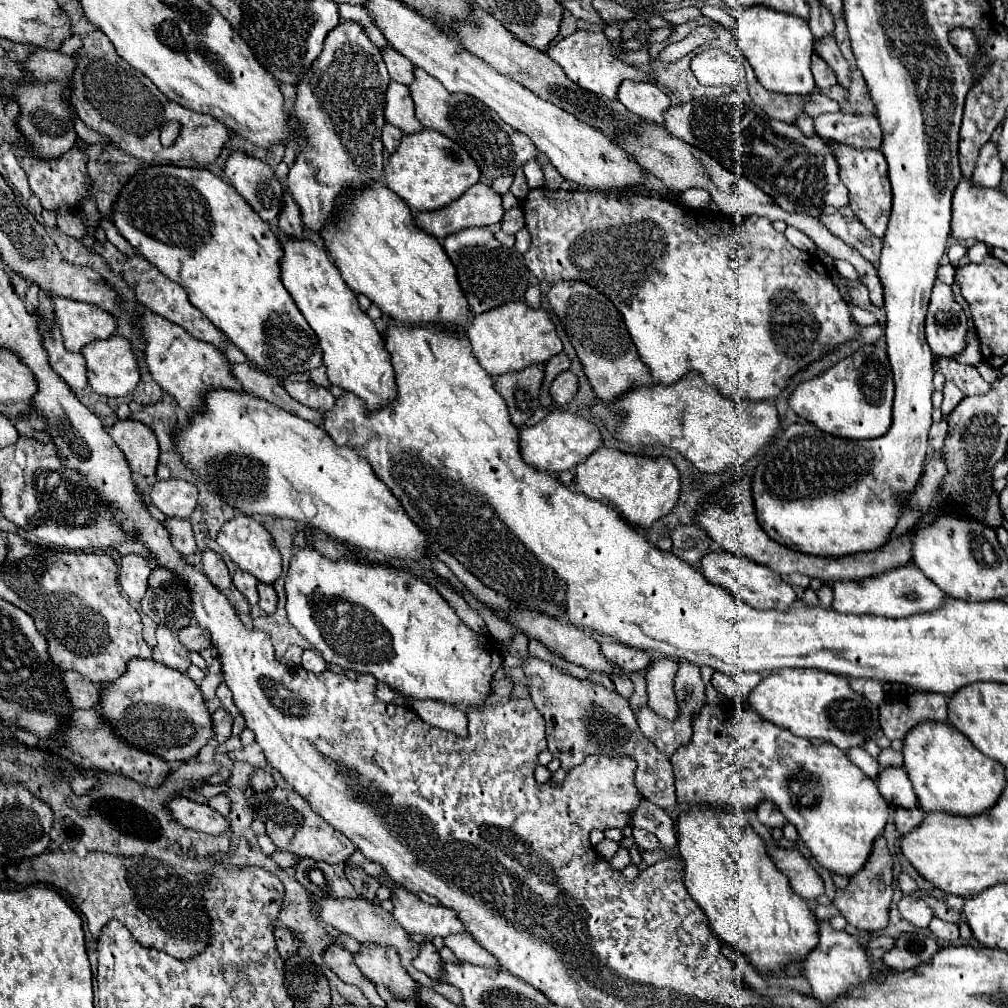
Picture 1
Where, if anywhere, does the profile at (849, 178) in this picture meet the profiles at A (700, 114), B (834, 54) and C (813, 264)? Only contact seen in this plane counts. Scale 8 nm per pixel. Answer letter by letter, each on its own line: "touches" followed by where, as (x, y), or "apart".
A: touches (839, 173)
B: apart
C: apart

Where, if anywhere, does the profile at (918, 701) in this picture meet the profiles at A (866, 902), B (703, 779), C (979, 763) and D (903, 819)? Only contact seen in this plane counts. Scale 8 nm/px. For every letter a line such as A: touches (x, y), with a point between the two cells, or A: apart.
A: apart
B: apart
C: touches (922, 722)
D: apart

